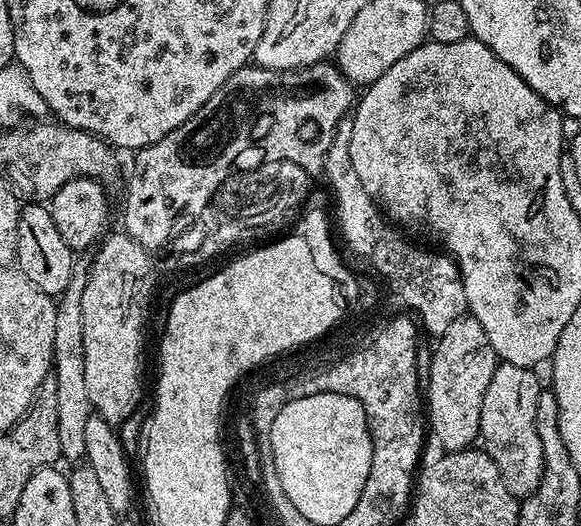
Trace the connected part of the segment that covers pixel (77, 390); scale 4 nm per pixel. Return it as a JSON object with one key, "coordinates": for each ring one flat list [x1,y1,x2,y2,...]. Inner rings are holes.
{"coordinates":[[75,268,68,287,60,295,56,311,52,388,56,395,56,428,60,434,60,451,65,460,74,461,70,463,78,463,85,458,84,426,94,413,92,403,88,399,88,387,84,380,84,311,80,308,80,303,84,299,87,276,85,268]]}

